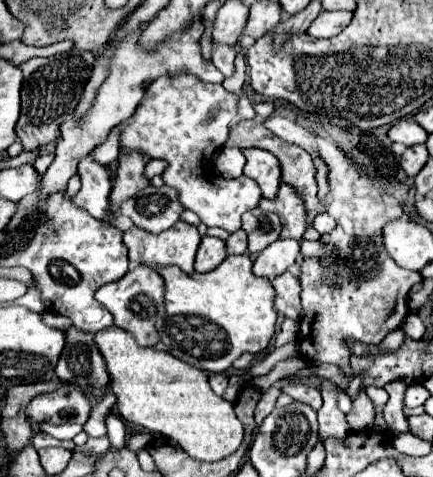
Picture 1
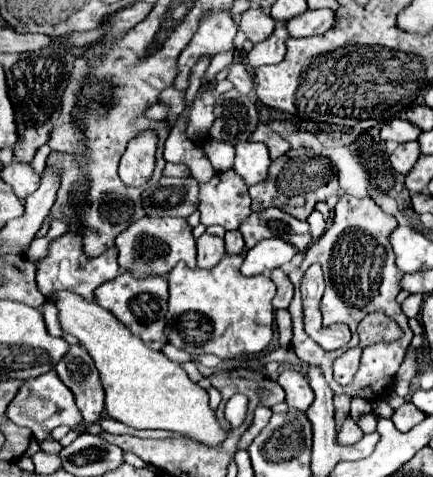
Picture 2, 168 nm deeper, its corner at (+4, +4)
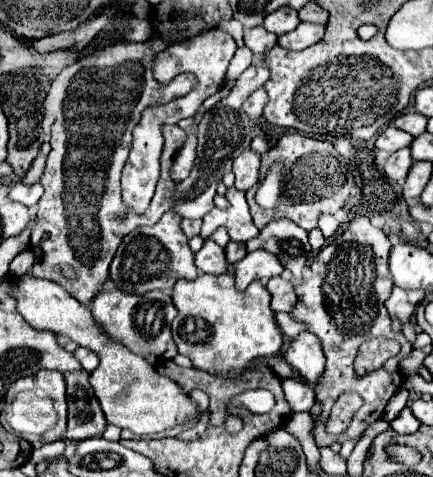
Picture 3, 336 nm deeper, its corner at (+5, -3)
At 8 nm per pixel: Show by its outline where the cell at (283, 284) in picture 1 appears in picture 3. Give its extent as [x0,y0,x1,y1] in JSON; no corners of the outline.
[266,276,296,312]

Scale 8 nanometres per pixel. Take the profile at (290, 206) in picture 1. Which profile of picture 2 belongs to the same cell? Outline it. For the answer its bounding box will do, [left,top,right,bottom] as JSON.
[249,147,339,221]

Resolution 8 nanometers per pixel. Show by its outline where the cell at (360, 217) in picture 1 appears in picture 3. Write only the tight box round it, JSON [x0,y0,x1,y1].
[290,216,412,446]

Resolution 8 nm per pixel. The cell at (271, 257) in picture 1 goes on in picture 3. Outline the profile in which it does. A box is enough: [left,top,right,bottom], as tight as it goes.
[236,250,282,290]

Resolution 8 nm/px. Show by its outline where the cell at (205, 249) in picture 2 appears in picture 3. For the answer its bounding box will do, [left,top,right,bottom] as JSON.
[196,240,228,274]

